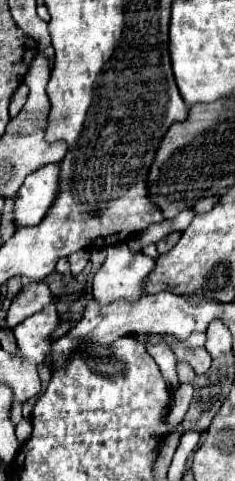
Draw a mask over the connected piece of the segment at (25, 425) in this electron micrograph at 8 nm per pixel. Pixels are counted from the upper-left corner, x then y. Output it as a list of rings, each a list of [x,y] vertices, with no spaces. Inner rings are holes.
[[[22,419],[18,425],[16,425],[16,439],[20,443],[24,443],[32,433],[32,421],[30,419]]]

